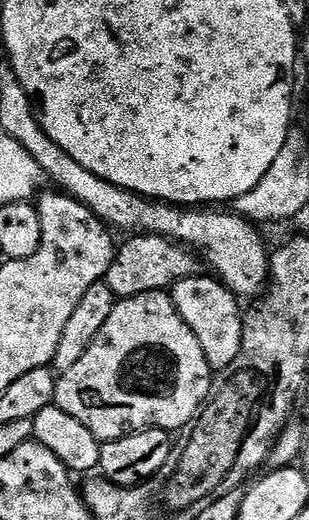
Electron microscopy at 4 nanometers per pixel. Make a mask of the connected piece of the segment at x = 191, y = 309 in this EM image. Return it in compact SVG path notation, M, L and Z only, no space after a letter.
M196 275L186 277L175 282L169 292L171 302L177 307L181 319L197 335L197 343L201 343L201 351L205 351L205 359L213 371L229 367L233 359L241 351L241 339L243 338L244 310L239 310L240 298L236 297L222 281L214 276Z

